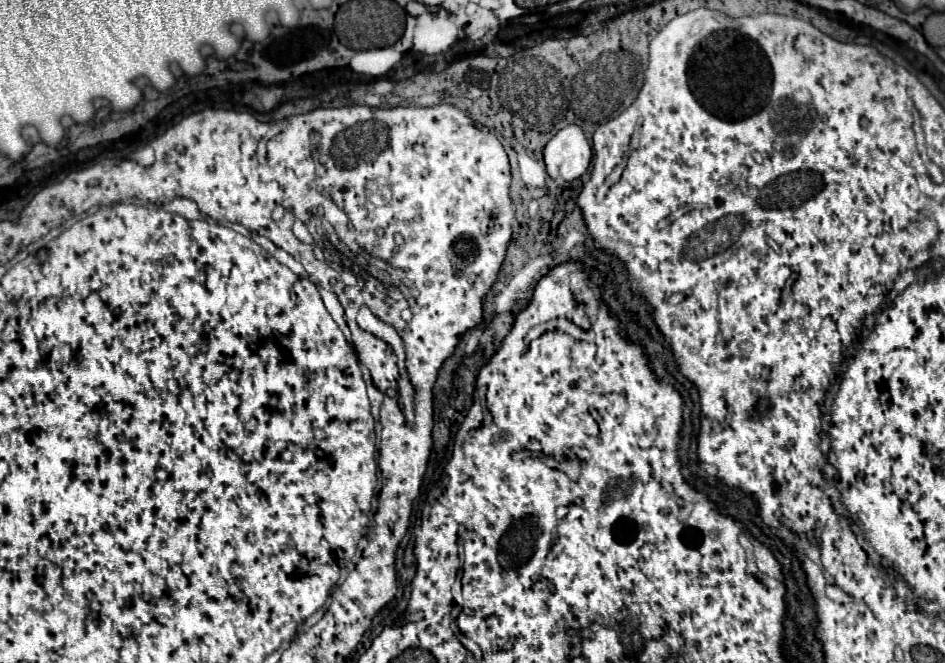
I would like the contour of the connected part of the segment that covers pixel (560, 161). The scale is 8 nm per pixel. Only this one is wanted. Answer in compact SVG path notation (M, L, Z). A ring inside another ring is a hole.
M566 126L552 136L544 148L544 162L550 178L576 180L580 178L592 160L592 148L578 126Z

